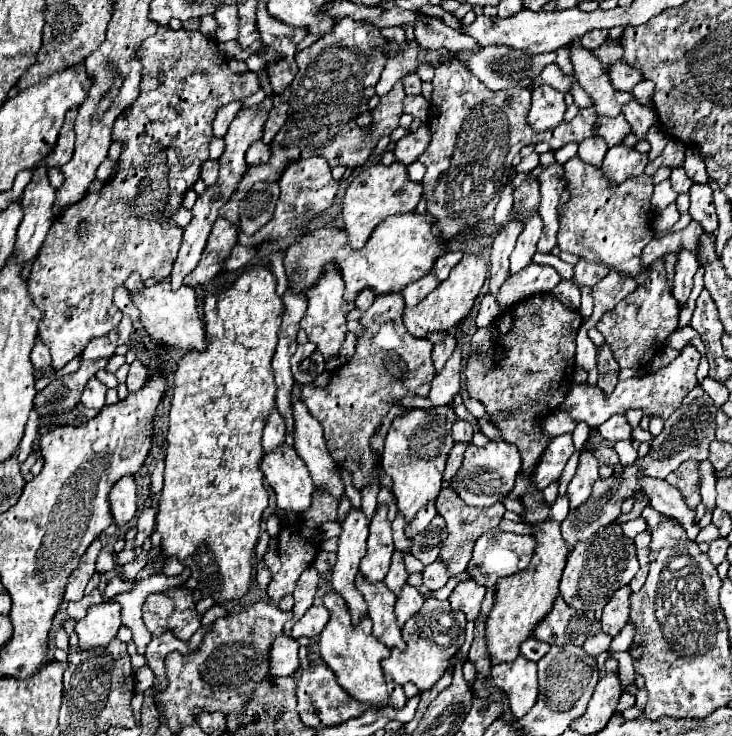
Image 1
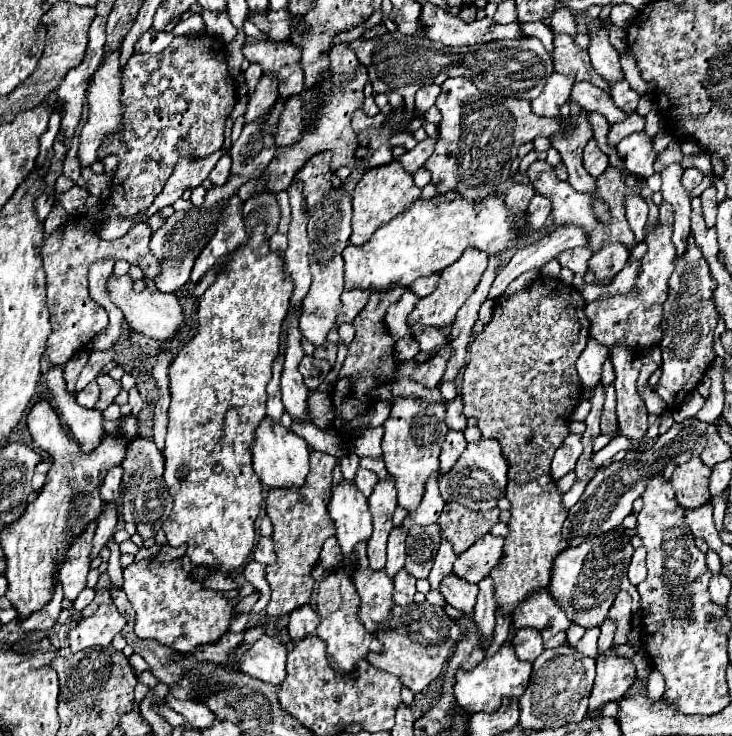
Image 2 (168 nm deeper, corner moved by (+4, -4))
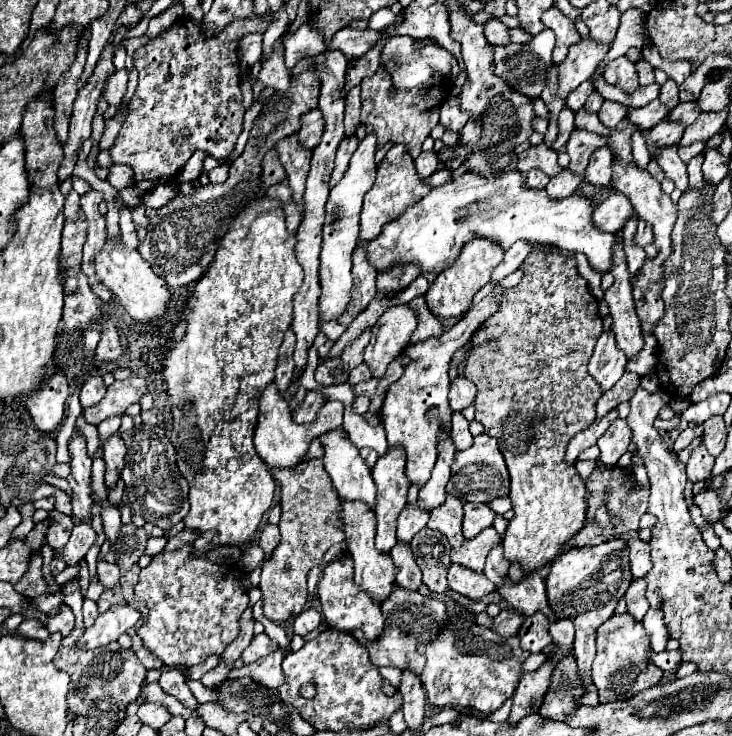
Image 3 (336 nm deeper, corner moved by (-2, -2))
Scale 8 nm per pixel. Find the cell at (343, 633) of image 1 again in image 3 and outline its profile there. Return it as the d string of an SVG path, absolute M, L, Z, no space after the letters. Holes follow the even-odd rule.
M348 554L332 558L324 566L322 580L318 582L318 596L322 604L322 612L326 616L326 624L336 630L362 630L366 640L376 640L378 634L384 630L384 614L380 610L380 604L374 602L360 586L354 584L354 570L352 560Z

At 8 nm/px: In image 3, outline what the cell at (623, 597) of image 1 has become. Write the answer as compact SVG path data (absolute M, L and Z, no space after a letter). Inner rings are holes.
M640 578L640 580L632 580L630 588L626 590L626 604L628 604L628 612L636 618L636 620L642 620L644 614L648 612L650 604L646 600L646 580Z

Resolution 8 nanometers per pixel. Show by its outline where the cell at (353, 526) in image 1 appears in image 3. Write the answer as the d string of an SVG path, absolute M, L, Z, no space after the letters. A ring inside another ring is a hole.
M342 428L330 430L320 436L324 446L324 466L330 474L340 498L366 502L370 508L376 504L376 484L370 468L362 460L358 448L350 442Z

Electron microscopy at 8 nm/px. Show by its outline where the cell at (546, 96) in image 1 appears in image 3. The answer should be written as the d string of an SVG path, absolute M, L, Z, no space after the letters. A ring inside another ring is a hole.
M582 38L578 44L574 44L566 56L566 60L560 64L560 82L556 96L566 98L570 90L578 88L584 80L588 80L596 66L604 60L606 52L610 50L608 44L600 44L596 40Z

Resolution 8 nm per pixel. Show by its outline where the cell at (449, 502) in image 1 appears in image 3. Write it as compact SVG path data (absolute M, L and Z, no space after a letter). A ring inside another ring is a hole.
M464 504L464 536L474 538L480 530L492 526L496 512L492 512L486 504Z

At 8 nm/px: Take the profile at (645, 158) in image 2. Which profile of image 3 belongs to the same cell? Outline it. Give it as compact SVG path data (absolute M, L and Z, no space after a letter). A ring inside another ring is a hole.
M662 120L660 124L656 124L650 130L650 144L648 146L674 146L680 142L684 128L686 128L684 124Z

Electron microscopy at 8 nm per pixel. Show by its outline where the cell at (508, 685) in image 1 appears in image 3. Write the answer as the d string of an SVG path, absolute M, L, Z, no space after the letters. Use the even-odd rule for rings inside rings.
M440 596L448 610L448 624L440 630L438 638L424 646L426 666L422 670L422 684L428 702L434 706L470 708L478 712L496 712L516 690L522 662L530 652L520 648L516 636L502 638L496 632L478 626L474 616L458 606L450 596Z

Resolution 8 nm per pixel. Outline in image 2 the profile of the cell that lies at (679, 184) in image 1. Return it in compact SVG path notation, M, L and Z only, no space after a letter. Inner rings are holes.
M688 168L688 170L684 170L684 174L682 174L682 186L690 192L690 190L694 190L700 182L702 182L702 172L700 170L696 170L696 168Z

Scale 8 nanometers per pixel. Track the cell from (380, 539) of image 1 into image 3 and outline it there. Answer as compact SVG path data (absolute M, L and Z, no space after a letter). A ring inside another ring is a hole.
M390 446L388 452L384 456L378 458L378 462L372 468L372 478L378 486L376 492L376 506L374 506L374 514L376 514L376 522L378 522L378 534L376 534L376 548L382 552L390 552L392 546L398 542L396 538L396 518L402 512L402 508L406 506L406 494L410 488L410 482L406 478L406 458L404 458L404 448L400 446Z

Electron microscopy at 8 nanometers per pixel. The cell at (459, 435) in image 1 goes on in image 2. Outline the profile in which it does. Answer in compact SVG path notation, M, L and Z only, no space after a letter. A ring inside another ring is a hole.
M456 396L446 404L446 424L450 430L466 430L466 416L462 414L462 398Z

